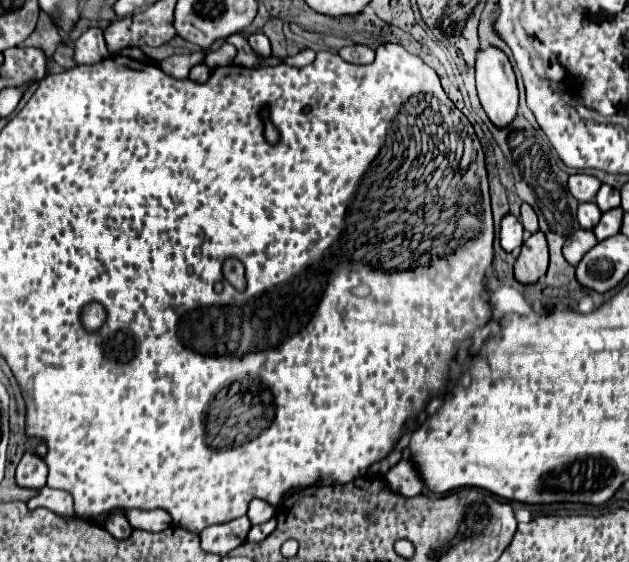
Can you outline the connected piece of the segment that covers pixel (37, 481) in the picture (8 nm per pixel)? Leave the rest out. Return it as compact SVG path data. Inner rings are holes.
M23 453L19 465L17 465L17 483L21 487L41 489L47 479L47 465L37 453Z

